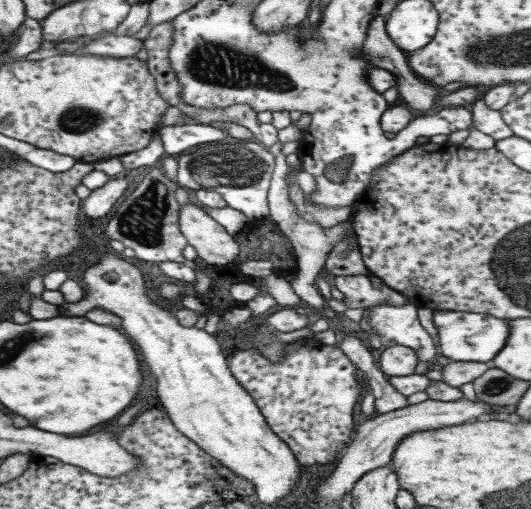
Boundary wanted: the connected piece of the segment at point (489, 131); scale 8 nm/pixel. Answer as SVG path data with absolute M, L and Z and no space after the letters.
M480 93L478 99L472 102L470 107L473 128L490 136L496 142L512 136L512 130L502 121L500 112L488 109L481 96Z

